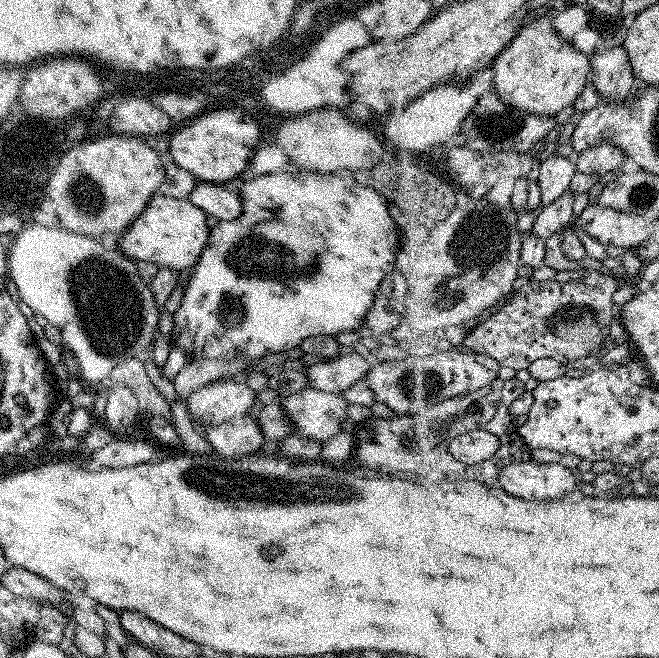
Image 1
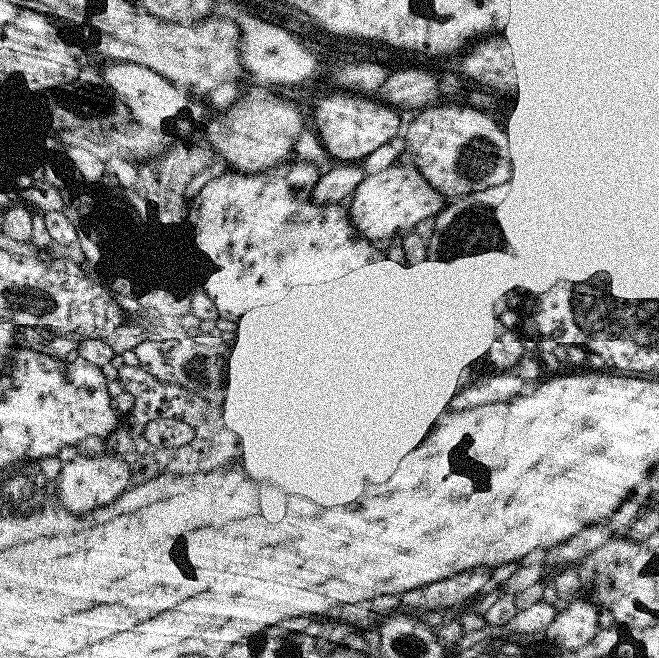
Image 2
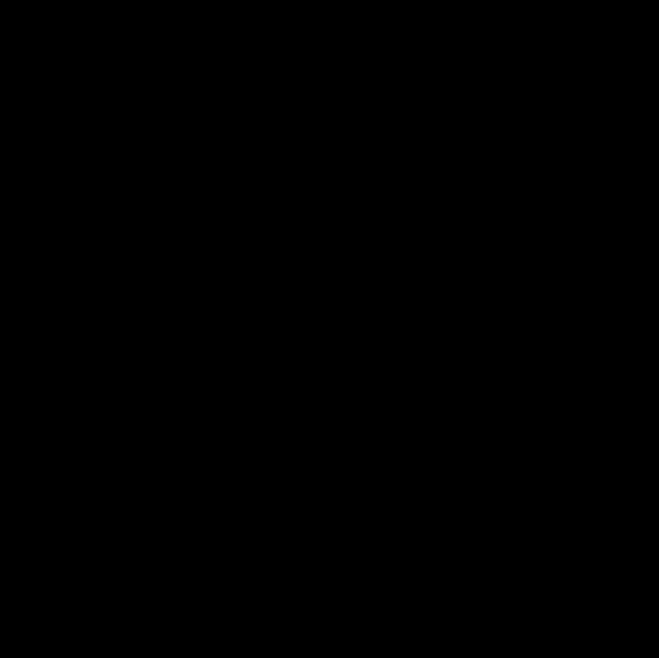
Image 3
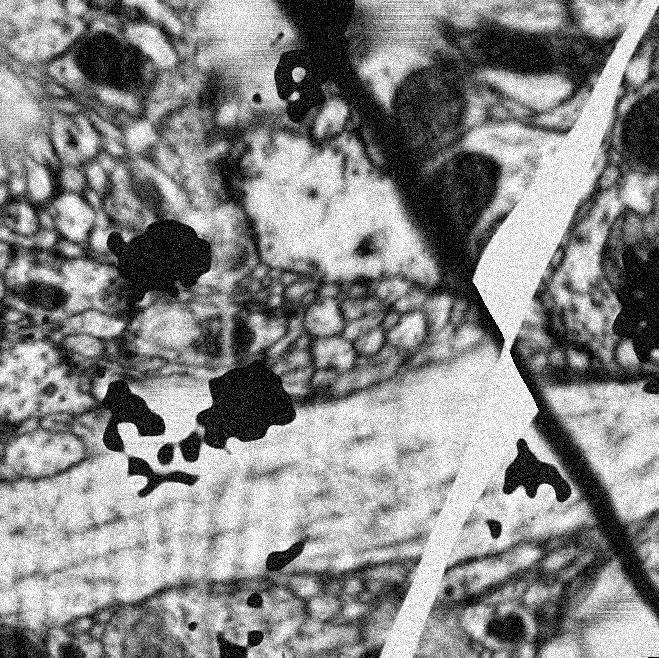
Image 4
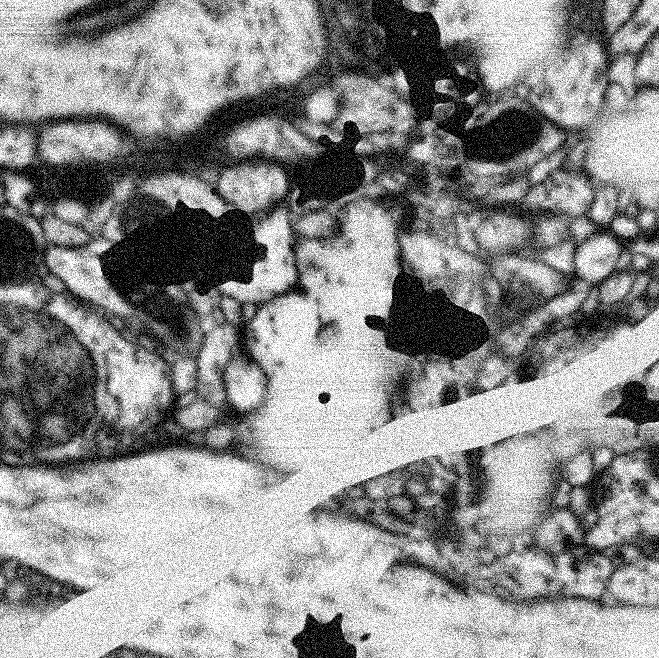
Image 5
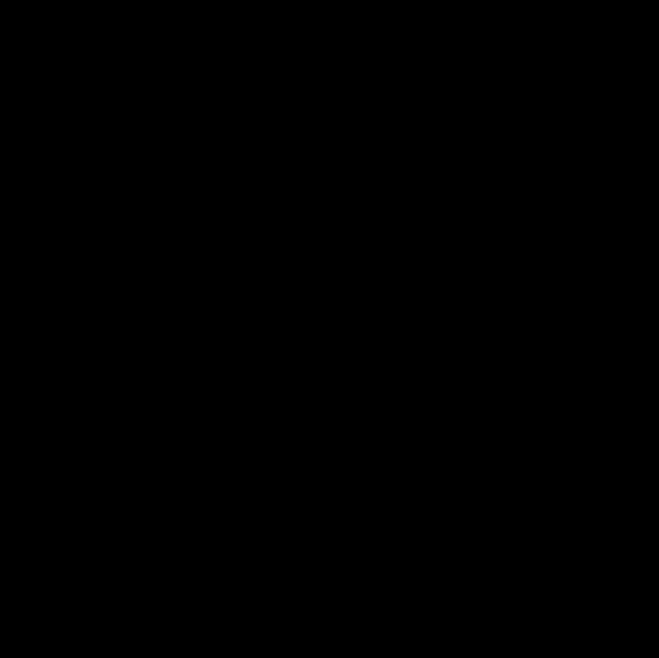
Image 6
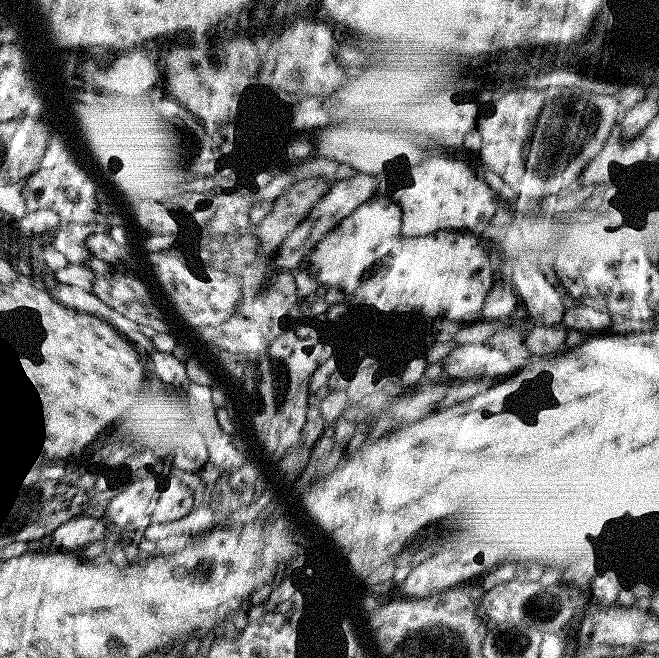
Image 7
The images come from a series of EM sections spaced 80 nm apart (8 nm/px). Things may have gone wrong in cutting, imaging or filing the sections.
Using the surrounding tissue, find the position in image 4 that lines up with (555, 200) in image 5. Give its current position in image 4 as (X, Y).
(91, 152)

